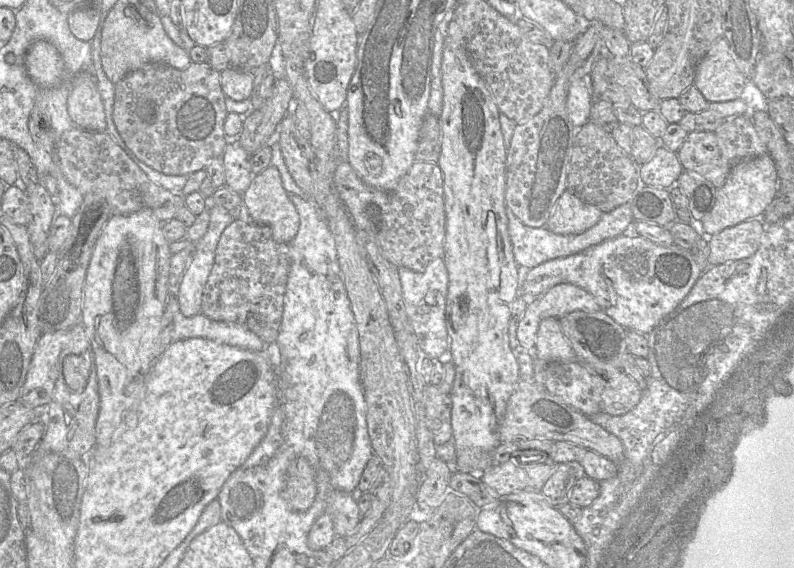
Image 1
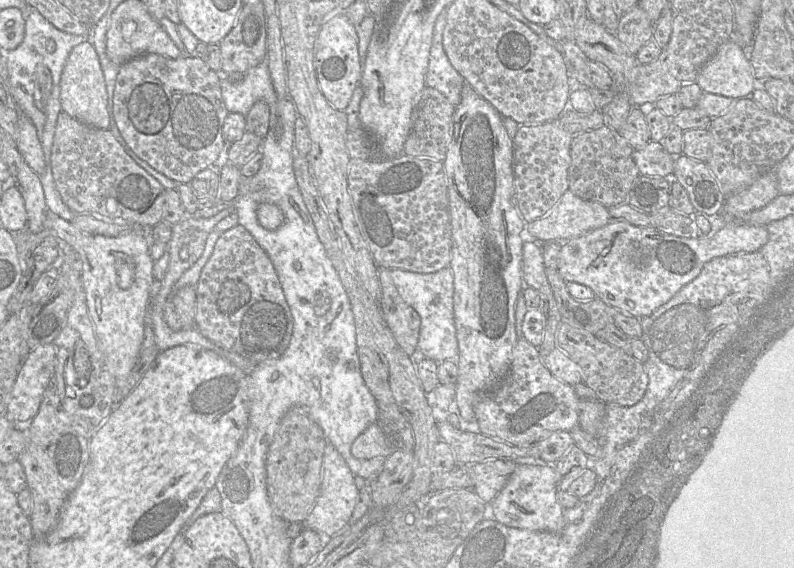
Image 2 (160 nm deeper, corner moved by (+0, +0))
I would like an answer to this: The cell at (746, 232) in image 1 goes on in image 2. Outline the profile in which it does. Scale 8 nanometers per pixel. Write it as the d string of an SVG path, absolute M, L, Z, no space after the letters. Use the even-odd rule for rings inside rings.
M611 220L601 228L564 241L559 252L558 272L566 282L577 282L591 288L595 297L612 308L642 318L653 313L684 285L695 279L706 262L715 257L757 251L767 241L768 231L765 226L750 225L745 222L728 222L713 236L699 239L669 235L652 226L639 227L623 220Z

